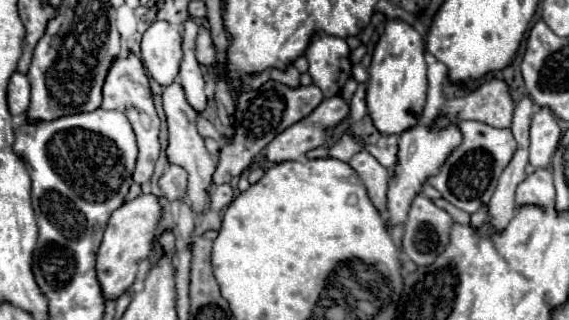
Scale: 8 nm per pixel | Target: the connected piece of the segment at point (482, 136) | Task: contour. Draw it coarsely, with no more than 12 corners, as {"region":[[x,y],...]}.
{"region":[[457,121],[463,135],[429,177],[455,207],[475,213],[511,161],[511,129]]}

